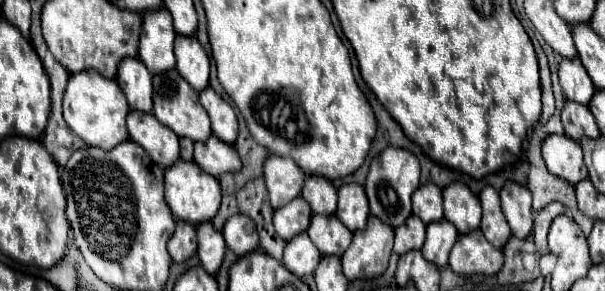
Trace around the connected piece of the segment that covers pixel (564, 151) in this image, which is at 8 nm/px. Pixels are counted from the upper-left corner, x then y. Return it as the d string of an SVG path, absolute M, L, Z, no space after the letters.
M548 136L542 142L542 156L548 170L568 184L576 184L588 178L588 170L582 160L582 148L568 136Z

